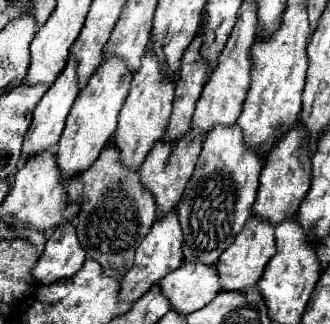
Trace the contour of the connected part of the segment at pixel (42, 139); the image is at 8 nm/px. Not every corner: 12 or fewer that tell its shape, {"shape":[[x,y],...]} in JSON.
{"shape":[[71,49],[33,111],[23,157],[57,145],[79,93]]}

